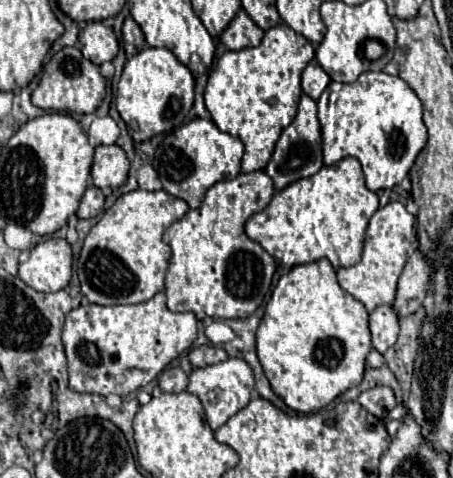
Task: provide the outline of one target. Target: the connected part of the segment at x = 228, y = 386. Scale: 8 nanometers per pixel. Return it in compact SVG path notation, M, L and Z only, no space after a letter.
M228 358L224 362L194 370L190 374L190 384L186 390L200 398L206 410L206 422L210 424L212 430L218 430L222 424L228 422L228 418L232 418L238 410L242 410L250 402L252 392L254 392L254 374L246 360Z

